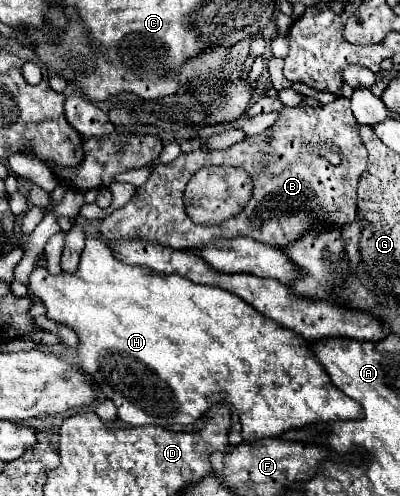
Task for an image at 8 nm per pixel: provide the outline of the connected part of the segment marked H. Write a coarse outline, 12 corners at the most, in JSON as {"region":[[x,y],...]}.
{"region":[[86,239],[34,267],[130,425],[360,419],[296,333]]}

